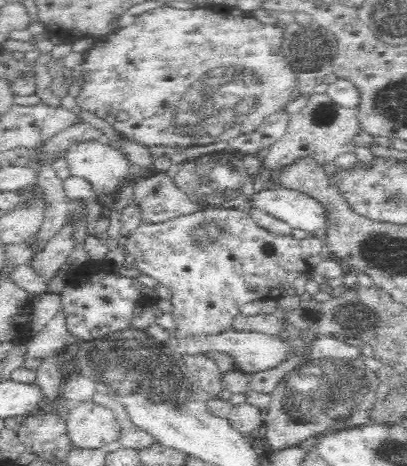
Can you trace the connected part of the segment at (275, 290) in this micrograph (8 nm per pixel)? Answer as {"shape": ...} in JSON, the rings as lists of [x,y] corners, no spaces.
{"shape":[[[207,202],[197,204],[196,210],[159,223],[140,223],[126,239],[135,269],[169,289],[169,301],[173,305],[172,315],[179,336],[226,330],[235,315],[240,313],[240,307],[247,302],[303,293],[304,281],[311,279],[311,268],[301,255],[302,240],[259,225],[250,211],[239,209],[239,206],[227,207]]]}

